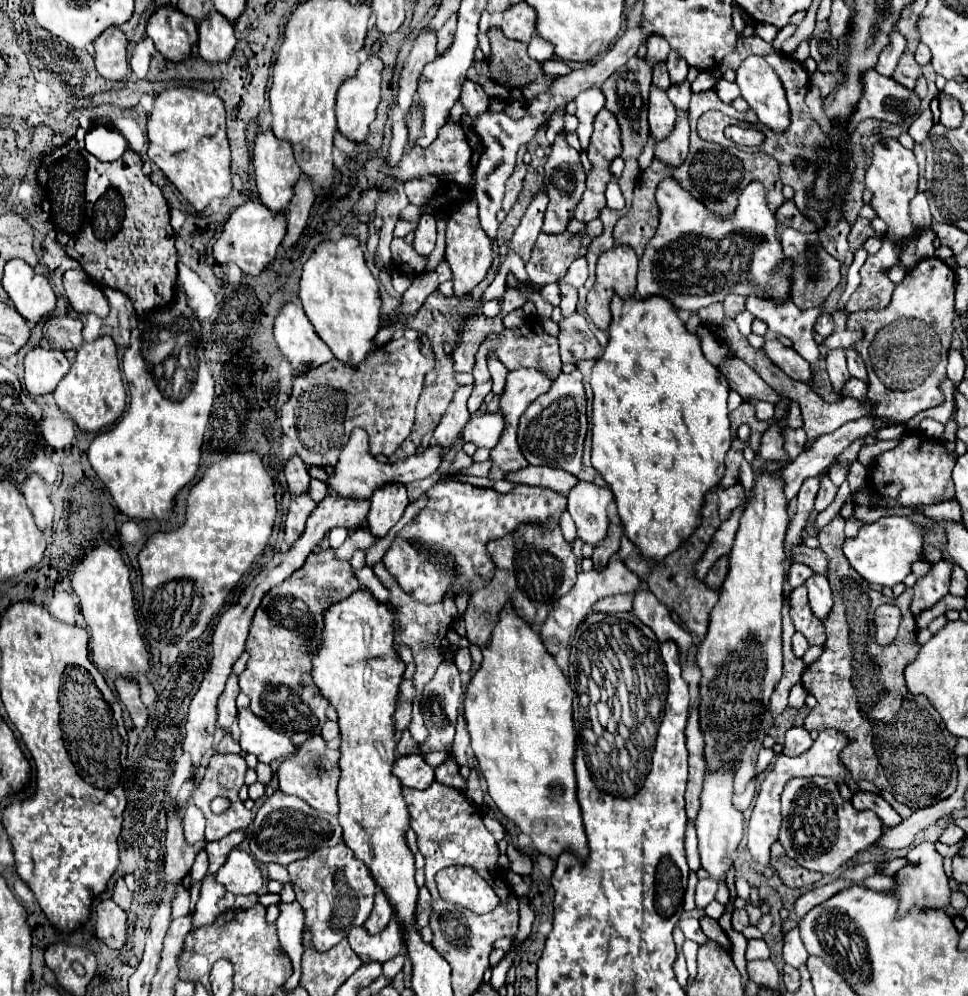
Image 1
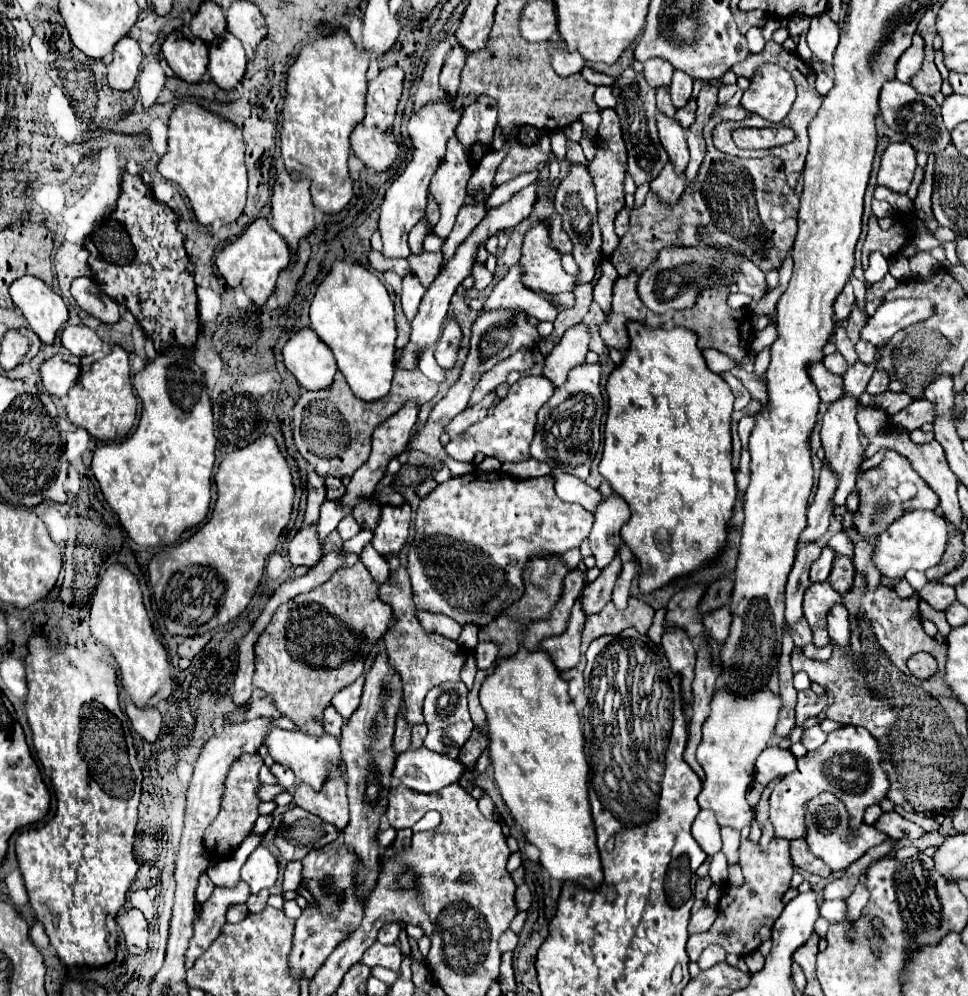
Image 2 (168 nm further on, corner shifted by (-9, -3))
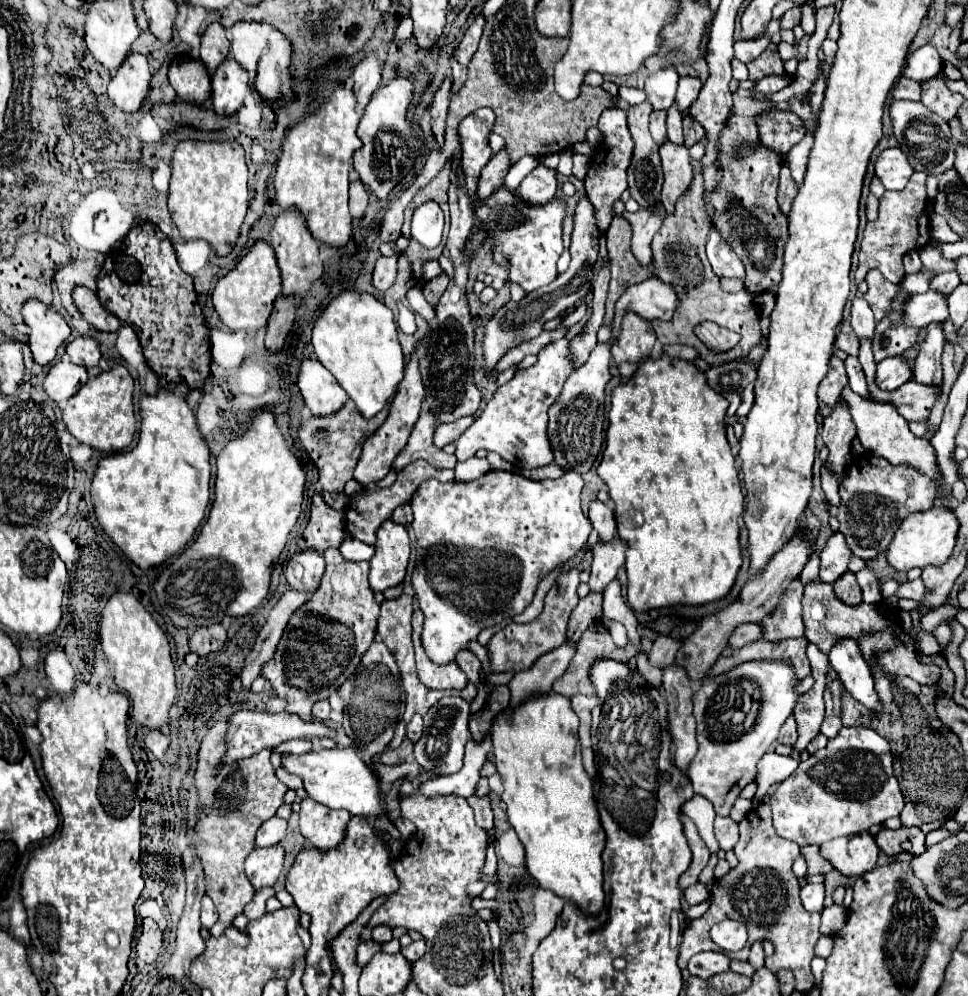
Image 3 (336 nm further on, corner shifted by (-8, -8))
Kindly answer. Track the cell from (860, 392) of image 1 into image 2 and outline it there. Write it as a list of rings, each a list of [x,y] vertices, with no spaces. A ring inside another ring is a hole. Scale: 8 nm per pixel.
[[[874,371],[868,387],[866,387],[866,393],[872,393],[872,395],[880,395],[888,389],[888,375],[884,371]]]

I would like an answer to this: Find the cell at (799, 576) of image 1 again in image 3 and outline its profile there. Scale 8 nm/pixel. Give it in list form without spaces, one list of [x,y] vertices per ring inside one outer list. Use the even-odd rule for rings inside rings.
[[[833,534],[825,548],[821,550],[821,580],[833,584],[847,572],[847,562],[851,560],[851,550],[845,544],[843,534]]]

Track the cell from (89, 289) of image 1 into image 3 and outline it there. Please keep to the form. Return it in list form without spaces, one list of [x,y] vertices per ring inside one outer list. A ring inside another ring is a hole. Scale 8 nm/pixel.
[[[77,286],[73,290],[73,302],[81,316],[99,332],[117,332],[121,328],[119,318],[115,318],[97,298],[97,292],[87,286]]]

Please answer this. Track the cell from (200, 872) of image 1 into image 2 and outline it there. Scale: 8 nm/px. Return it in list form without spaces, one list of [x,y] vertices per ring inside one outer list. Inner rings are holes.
[[[204,871],[204,873],[200,875],[198,889],[196,889],[196,899],[198,899],[198,903],[204,903],[204,901],[206,901],[206,899],[212,895],[212,891],[214,891],[214,883],[210,881],[208,873]]]

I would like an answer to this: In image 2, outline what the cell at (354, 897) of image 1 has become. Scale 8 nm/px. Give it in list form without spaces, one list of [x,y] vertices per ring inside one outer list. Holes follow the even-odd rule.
[[[324,845],[320,849],[312,849],[304,859],[302,859],[302,879],[306,883],[306,889],[314,897],[314,903],[308,903],[300,919],[296,921],[296,933],[294,933],[294,947],[290,953],[290,965],[292,965],[292,975],[298,977],[308,977],[324,965],[328,955],[360,925],[364,917],[364,907],[366,903],[356,897],[356,853],[348,849],[346,845]],[[324,885],[330,885],[334,893],[326,893]]]

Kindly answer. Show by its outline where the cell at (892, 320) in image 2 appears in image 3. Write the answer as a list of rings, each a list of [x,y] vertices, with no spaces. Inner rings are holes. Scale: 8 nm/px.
[[[937,290],[915,294],[913,298],[909,298],[903,310],[903,322],[917,328],[925,328],[931,322],[945,322],[947,318],[947,296]]]

